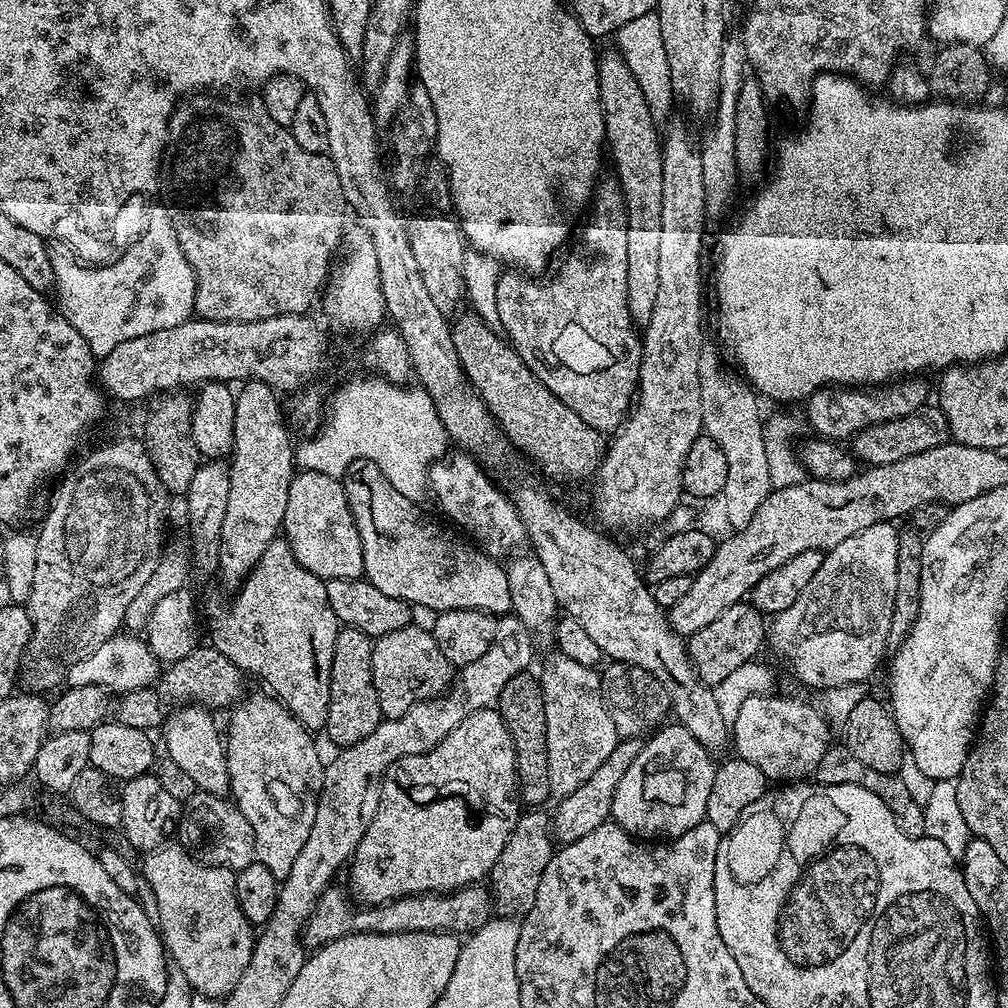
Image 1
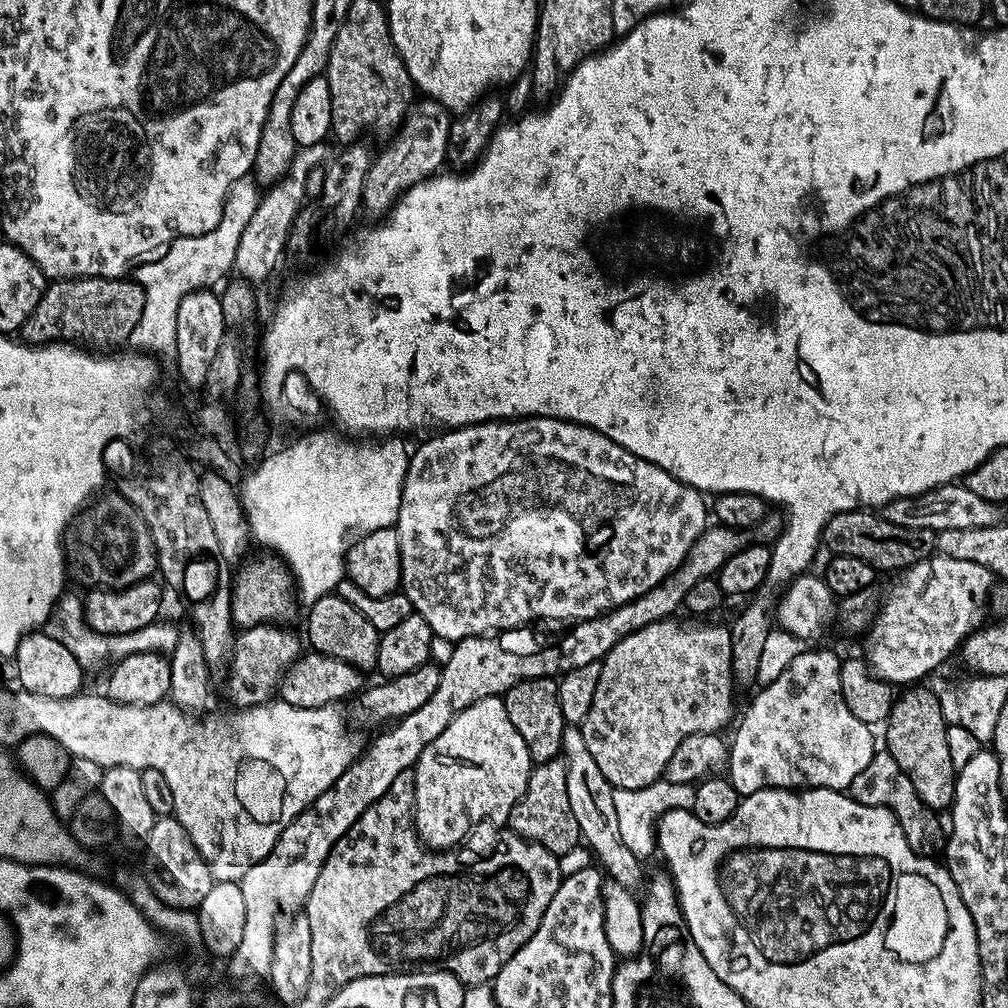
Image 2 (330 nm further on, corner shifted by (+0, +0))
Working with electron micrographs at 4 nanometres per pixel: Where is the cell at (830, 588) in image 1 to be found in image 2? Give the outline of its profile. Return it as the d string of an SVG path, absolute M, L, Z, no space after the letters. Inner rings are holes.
M932 554L927 560L903 569L893 580L896 581L893 582L892 589L883 593L876 621L866 633L866 659L869 668L886 683L893 686L912 686L923 681L920 680L923 676L930 675L939 664L946 663L954 656L963 645L964 637L977 627L976 615L984 607L989 607L994 591L994 577L990 570L986 570L986 566L978 566L978 562L962 562L958 558Z

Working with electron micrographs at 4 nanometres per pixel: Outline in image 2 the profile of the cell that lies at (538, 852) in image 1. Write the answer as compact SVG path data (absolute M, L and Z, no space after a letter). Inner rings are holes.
M564 759L547 760L533 767L526 790L522 798L509 814L506 824L522 838L538 842L538 846L546 846L555 856L567 857L567 852L581 843L580 827L574 818L574 810L570 810L570 794L566 794L566 770Z

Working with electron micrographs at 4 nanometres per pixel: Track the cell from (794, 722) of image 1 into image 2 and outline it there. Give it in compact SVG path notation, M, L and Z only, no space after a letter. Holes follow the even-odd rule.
M812 648L802 650L798 656L790 664L786 666L786 670L782 670L782 674L778 674L778 678L774 678L774 682L763 685L759 689L760 693L753 698L748 704L748 709L744 712L744 717L735 725L736 733L730 736L728 745L728 770L726 778L734 786L734 790L738 790L741 798L754 794L763 788L786 788L789 790L803 790L806 788L834 788L837 790L847 790L850 782L854 782L854 778L858 778L858 774L863 767L870 762L876 745L874 745L873 729L871 725L864 722L858 722L858 718L854 718L854 713L850 711L850 706L846 706L846 698L842 698L842 678L840 677L841 657L836 657L828 648Z

